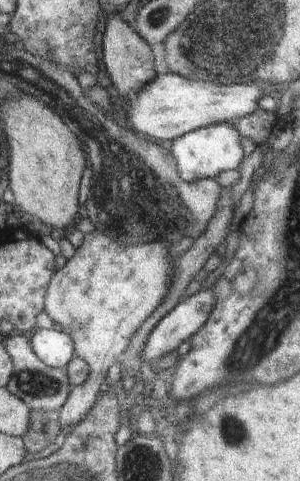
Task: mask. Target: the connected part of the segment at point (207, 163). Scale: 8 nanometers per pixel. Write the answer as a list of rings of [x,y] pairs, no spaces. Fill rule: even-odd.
[[[230,122],[205,126],[205,128],[178,136],[173,139],[170,152],[175,158],[177,172],[179,172],[181,180],[185,180],[185,182],[195,182],[195,180],[205,180],[205,178],[215,179],[215,176],[219,176],[221,172],[238,169],[245,156],[243,138]]]

